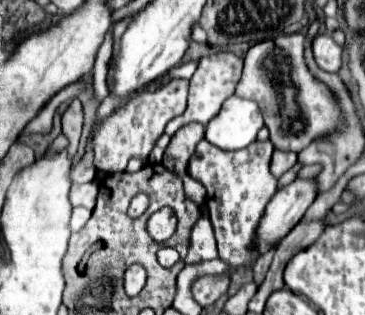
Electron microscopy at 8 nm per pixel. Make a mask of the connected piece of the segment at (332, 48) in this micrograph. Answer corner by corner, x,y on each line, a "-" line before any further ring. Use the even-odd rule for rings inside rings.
328,33
316,35
316,39
312,43
312,49
314,49
316,63
324,71
330,71
330,73
340,71
340,67
342,67
342,47
336,45
334,39

